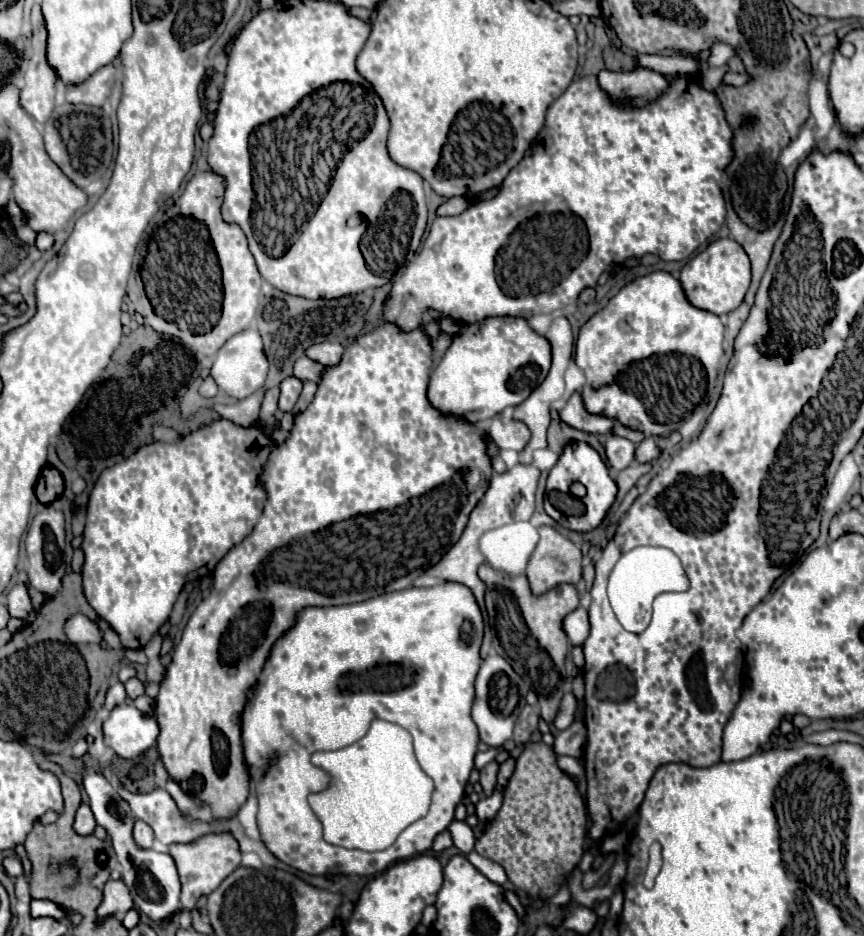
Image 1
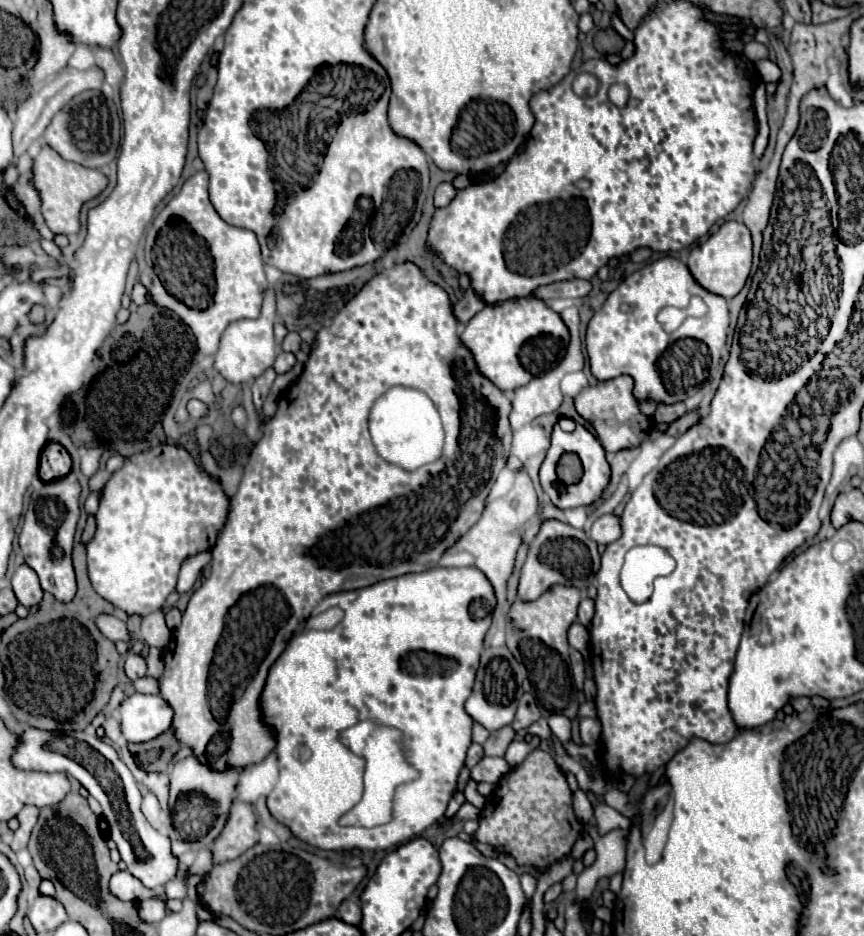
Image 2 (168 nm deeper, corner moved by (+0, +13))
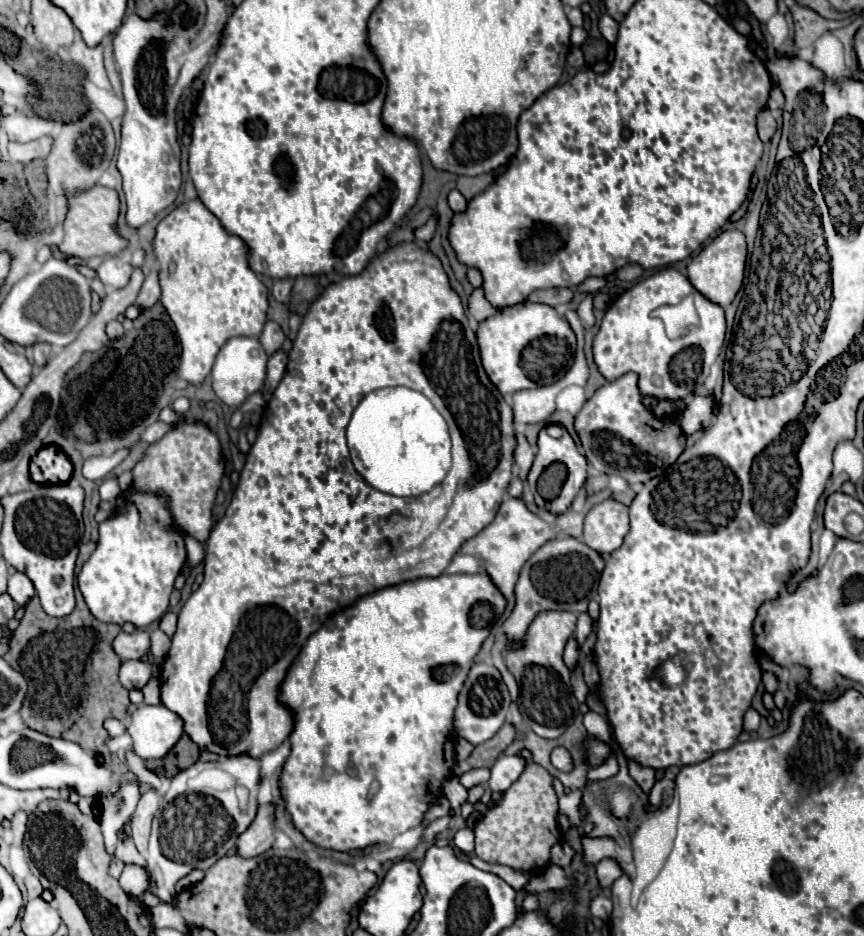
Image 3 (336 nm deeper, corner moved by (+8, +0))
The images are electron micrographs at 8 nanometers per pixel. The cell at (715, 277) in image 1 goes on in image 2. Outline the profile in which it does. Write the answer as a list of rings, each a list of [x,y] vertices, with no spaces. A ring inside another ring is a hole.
[[[726,221],[716,233],[712,233],[704,243],[694,247],[688,257],[688,269],[692,277],[706,289],[724,299],[732,299],[744,287],[752,267],[752,239],[744,223]]]

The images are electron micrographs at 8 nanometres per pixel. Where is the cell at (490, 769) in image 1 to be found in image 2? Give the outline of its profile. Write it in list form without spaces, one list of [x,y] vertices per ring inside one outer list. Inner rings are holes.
[[[502,727],[500,731],[490,733],[488,741],[484,743],[484,755],[486,757],[504,757],[506,747],[510,745],[510,741],[516,737],[512,727]]]

